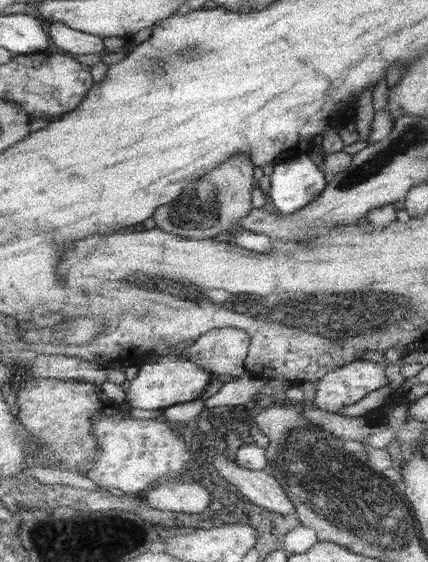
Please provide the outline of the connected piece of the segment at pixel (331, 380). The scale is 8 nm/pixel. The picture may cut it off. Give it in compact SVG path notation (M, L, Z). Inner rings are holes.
M356 360L329 372L315 383L314 404L328 412L340 412L386 384L388 378L382 362Z

